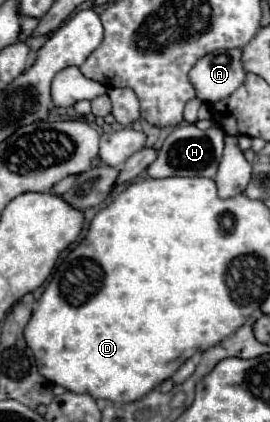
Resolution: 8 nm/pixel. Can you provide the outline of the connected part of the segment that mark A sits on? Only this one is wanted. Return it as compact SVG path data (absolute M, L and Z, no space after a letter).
M221 49L203 55L189 71L189 83L203 103L217 103L229 97L243 79L241 49Z

